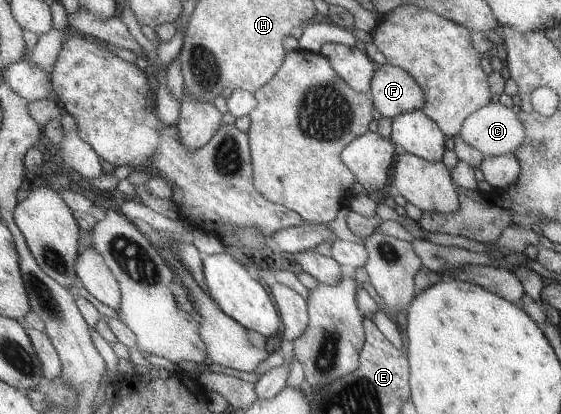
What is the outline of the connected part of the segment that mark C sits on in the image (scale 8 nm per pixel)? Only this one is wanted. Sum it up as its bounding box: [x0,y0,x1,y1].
[459,103,526,156]

